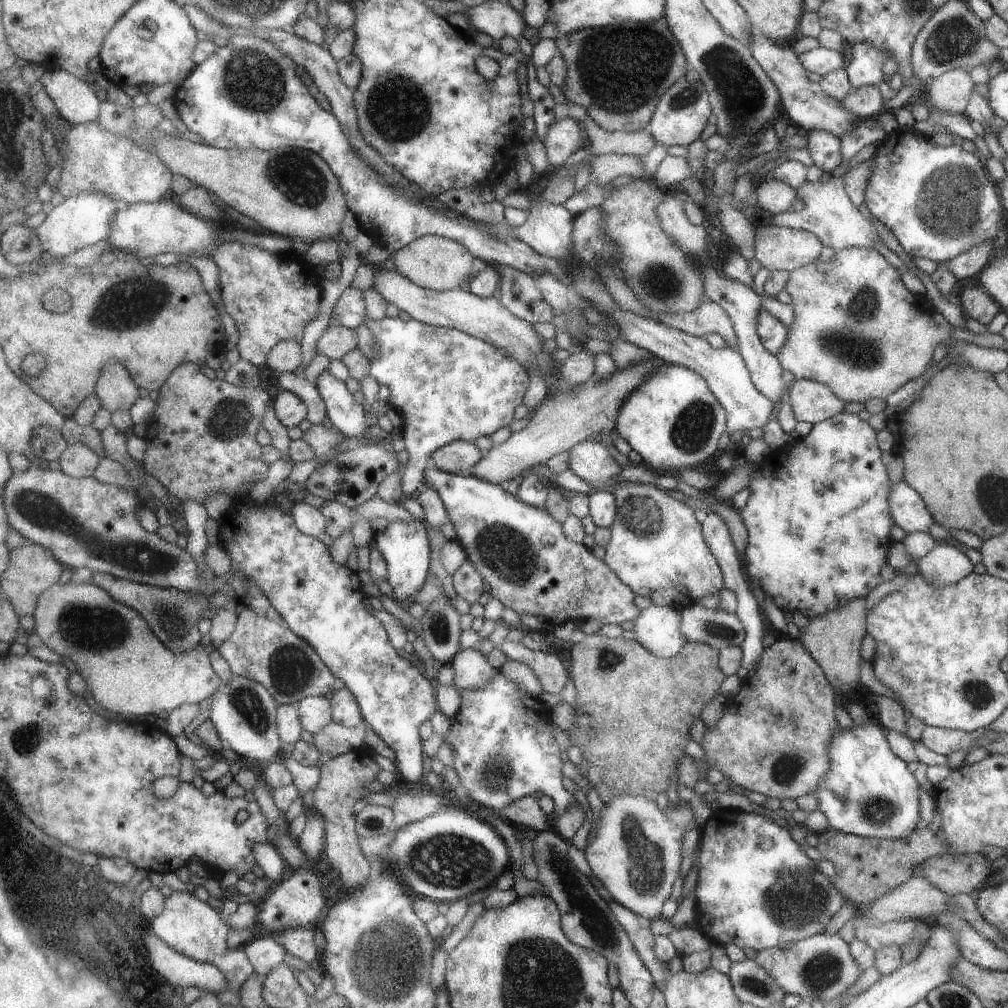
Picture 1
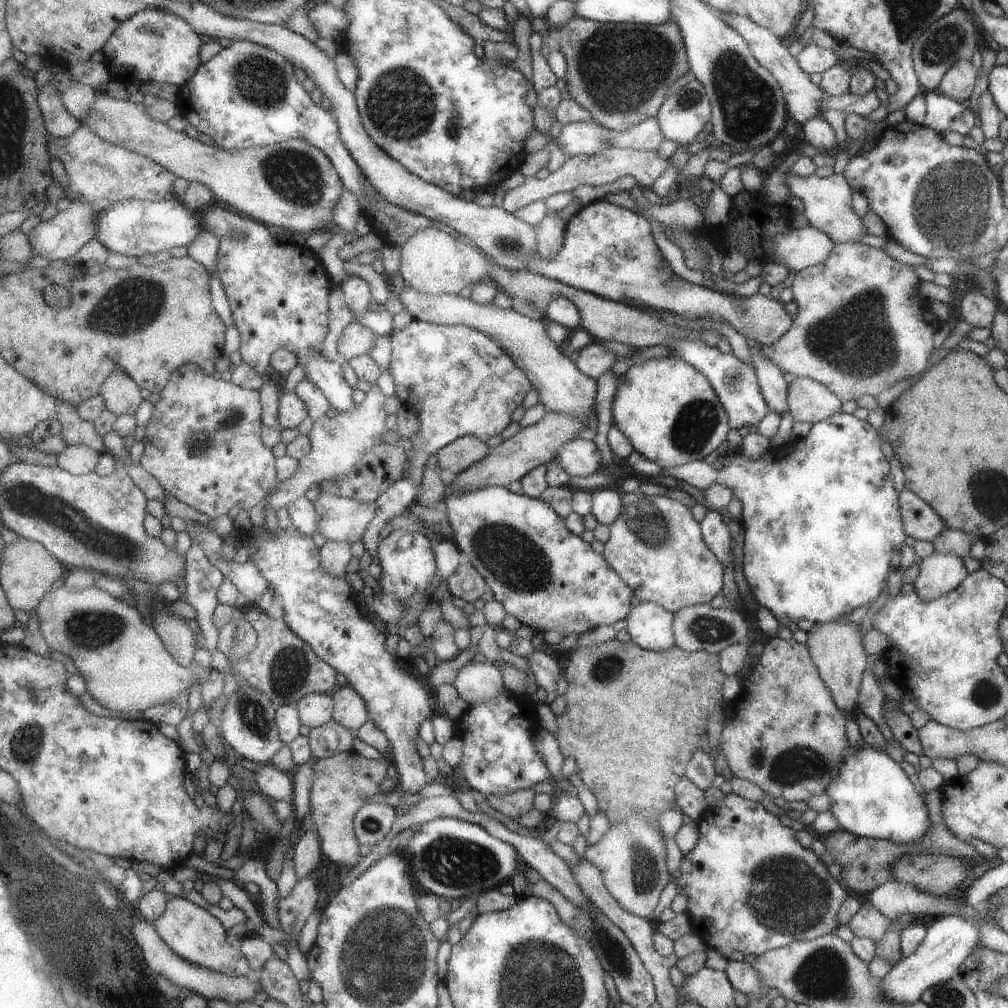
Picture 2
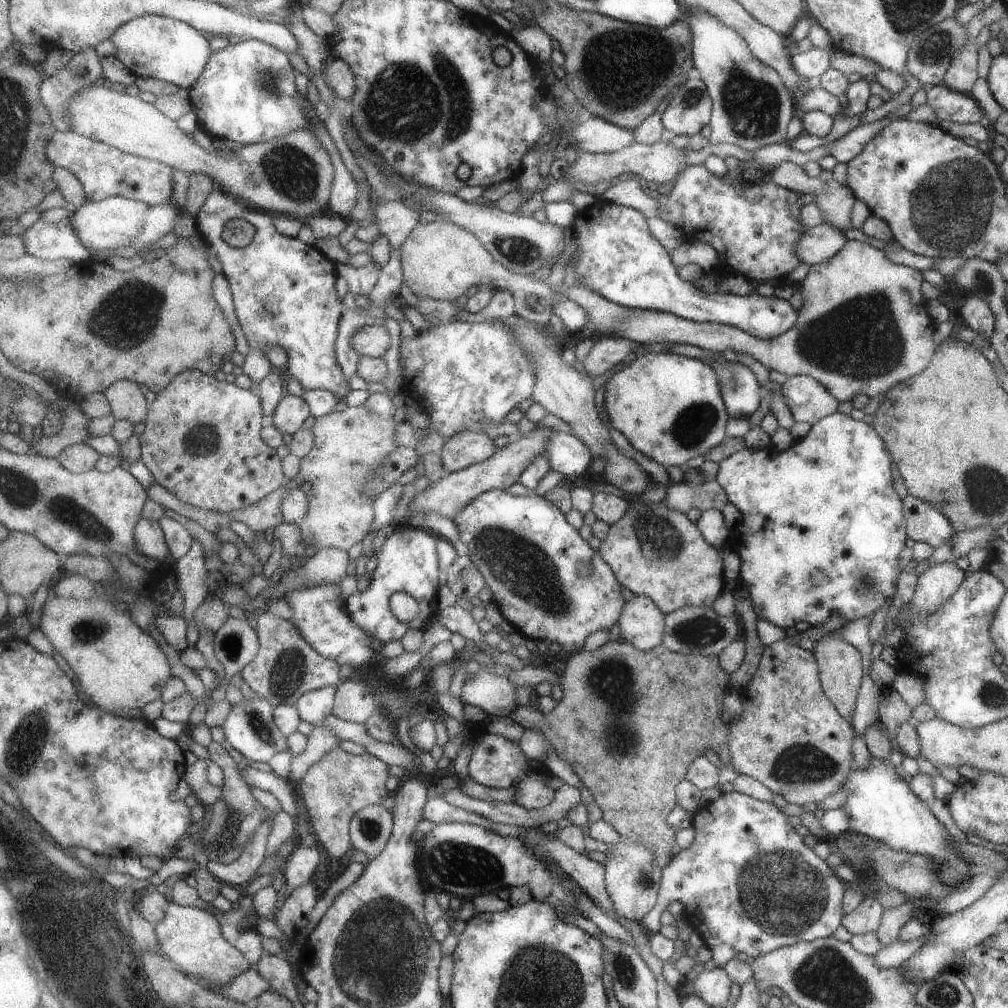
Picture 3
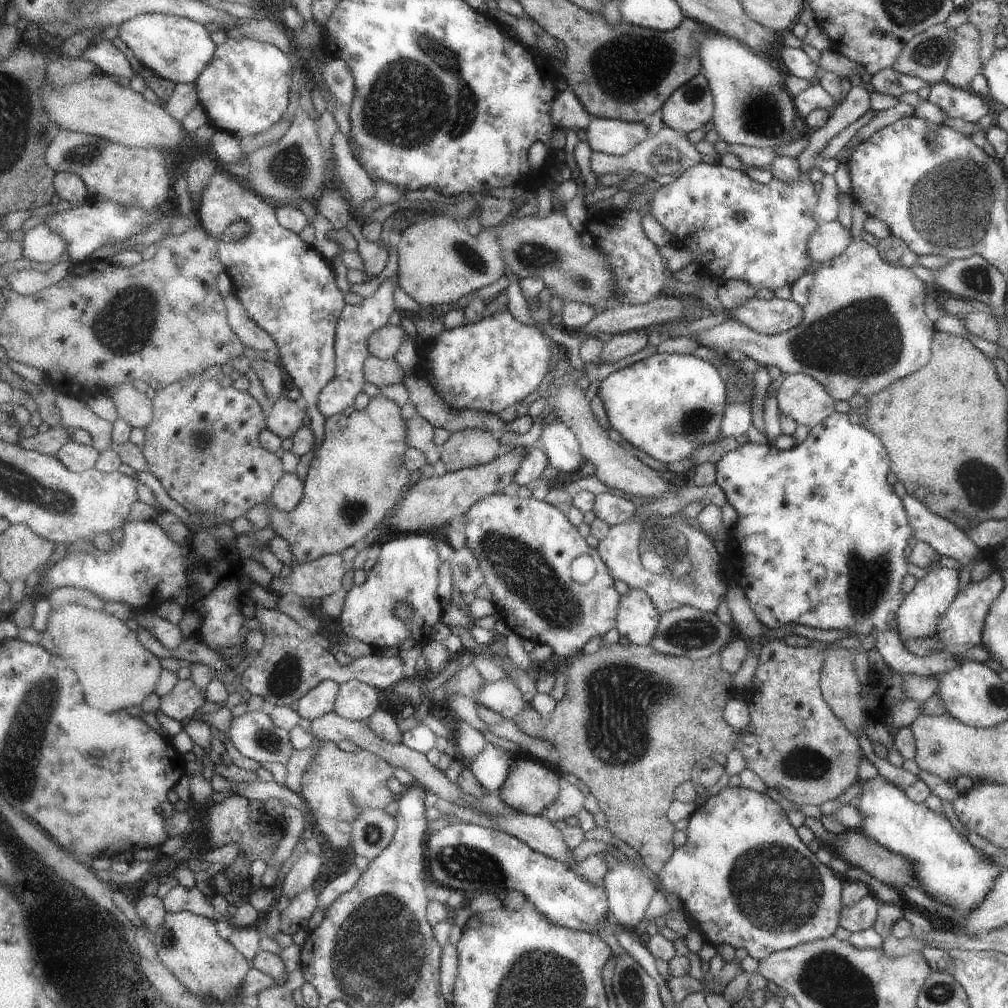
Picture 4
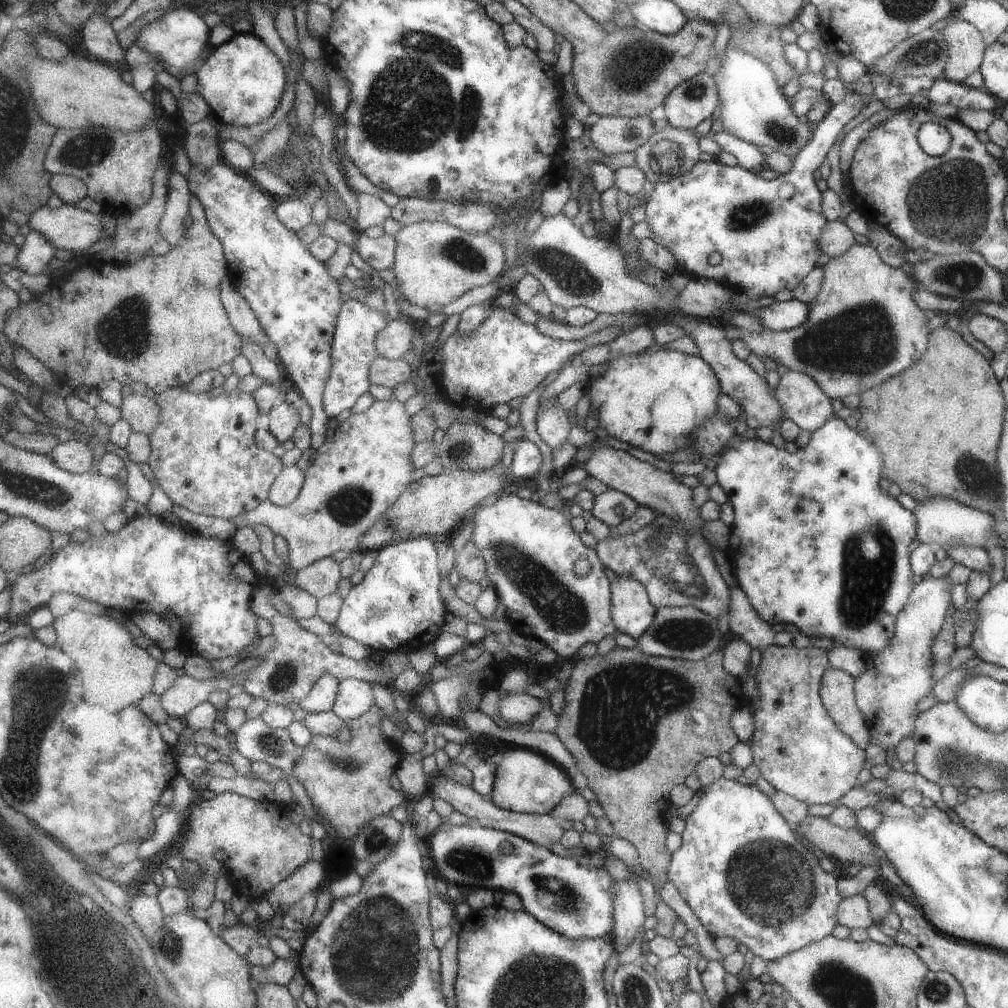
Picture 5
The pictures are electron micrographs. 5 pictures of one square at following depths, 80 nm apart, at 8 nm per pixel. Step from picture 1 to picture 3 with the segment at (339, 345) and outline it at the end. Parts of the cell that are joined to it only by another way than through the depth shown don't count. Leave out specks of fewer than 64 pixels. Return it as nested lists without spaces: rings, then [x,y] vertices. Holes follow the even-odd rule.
[[[383,325],[362,328],[353,338],[354,351],[368,357],[384,357],[391,348],[391,334]]]

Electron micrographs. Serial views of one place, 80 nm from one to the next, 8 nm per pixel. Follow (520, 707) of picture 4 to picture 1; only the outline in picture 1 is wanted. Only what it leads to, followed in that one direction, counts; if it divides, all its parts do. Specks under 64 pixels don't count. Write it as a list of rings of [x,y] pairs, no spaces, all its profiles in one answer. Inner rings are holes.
[[[461,648],[450,665],[454,668],[453,685],[458,692],[488,687],[500,673],[497,667],[489,664],[489,660],[483,657],[477,648]]]

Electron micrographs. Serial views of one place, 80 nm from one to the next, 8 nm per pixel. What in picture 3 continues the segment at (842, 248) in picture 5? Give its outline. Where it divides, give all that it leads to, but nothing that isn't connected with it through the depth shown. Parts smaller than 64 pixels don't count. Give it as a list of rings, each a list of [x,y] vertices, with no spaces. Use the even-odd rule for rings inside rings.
[[[821,222],[802,232],[794,244],[794,251],[800,262],[816,265],[836,255],[846,240],[843,231]]]

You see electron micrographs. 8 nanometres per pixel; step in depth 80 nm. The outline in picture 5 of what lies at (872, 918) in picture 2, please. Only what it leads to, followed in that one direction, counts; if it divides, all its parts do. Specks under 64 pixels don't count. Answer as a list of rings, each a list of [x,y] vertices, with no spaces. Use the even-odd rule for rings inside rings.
[[[861,893],[843,897],[837,905],[835,920],[851,929],[866,929],[873,924],[867,901]]]

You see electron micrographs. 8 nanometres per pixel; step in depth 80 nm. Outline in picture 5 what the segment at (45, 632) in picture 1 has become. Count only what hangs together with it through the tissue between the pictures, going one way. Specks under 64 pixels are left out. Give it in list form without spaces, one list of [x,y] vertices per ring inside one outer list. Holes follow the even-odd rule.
[[[79,609],[70,610],[65,616],[56,618],[53,627],[57,636],[55,643],[59,643],[74,660],[75,669],[84,684],[85,700],[89,703],[103,705],[109,712],[114,713],[129,705],[137,705],[145,695],[151,694],[156,670],[161,662],[155,660],[146,648],[140,648],[133,642],[136,632],[132,627],[128,627],[124,622],[115,622],[115,619],[111,620],[107,616],[94,615]]]

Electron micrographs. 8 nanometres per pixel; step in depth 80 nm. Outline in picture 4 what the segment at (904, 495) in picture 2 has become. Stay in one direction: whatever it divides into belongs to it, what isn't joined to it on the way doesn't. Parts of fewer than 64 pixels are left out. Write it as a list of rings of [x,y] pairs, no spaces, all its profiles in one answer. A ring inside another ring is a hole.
[[[906,494],[901,500],[908,525],[912,528],[912,536],[930,544],[937,556],[953,558],[962,568],[971,564],[977,552],[982,551],[968,540],[965,532],[951,521],[929,512],[916,498]]]

